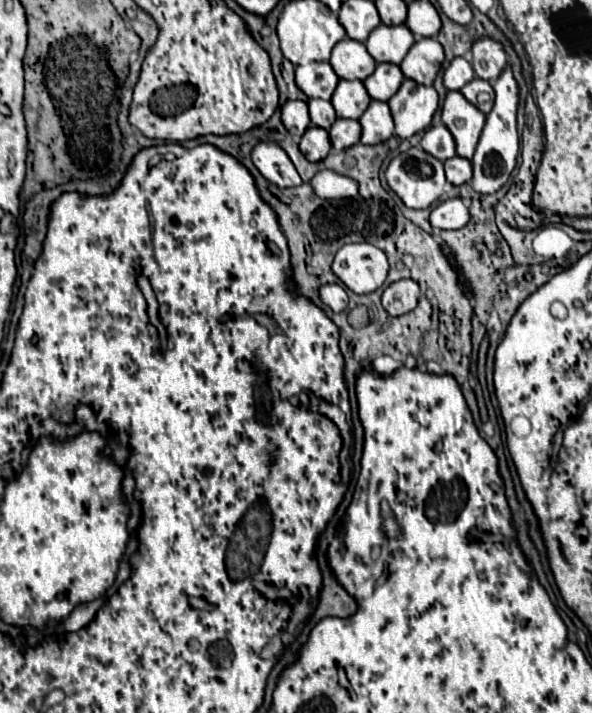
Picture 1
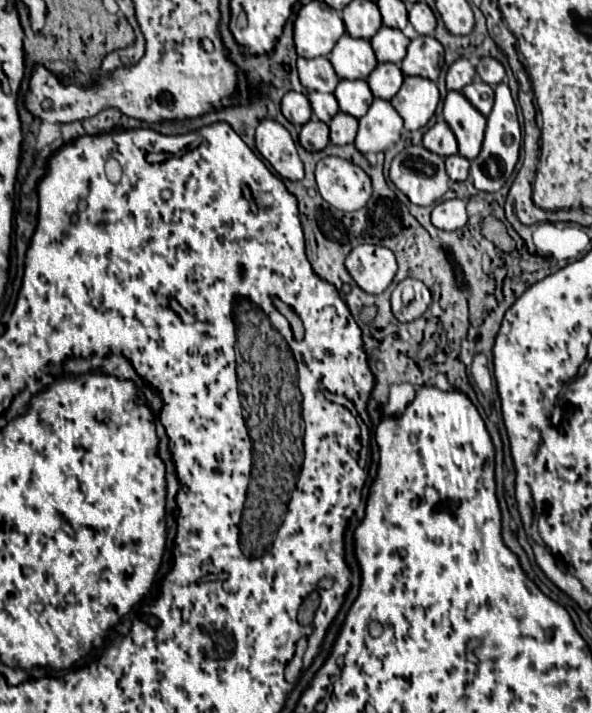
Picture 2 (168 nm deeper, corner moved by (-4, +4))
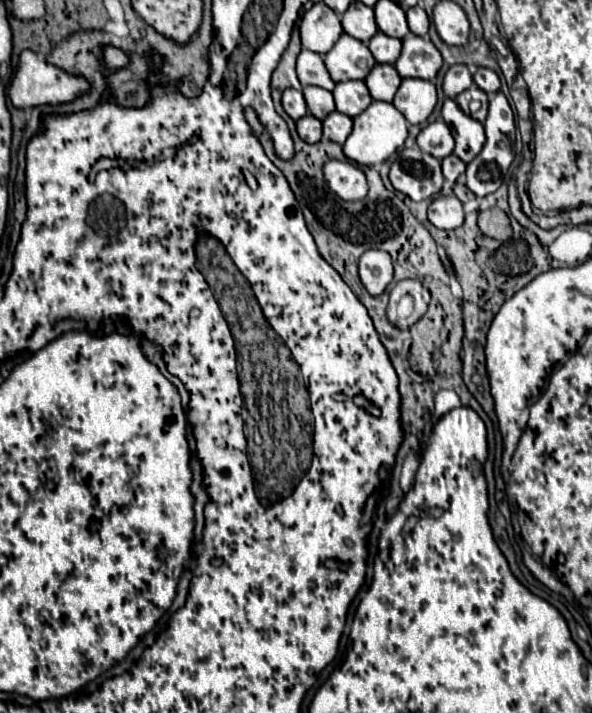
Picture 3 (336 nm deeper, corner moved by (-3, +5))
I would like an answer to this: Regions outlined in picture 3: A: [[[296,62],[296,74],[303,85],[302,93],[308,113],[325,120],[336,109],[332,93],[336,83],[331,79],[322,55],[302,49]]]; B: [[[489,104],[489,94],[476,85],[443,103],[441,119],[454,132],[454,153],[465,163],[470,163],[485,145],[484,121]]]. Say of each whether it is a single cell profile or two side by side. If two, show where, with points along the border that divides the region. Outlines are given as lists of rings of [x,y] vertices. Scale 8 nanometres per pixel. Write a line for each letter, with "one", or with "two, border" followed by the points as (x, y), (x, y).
A: two, border (303, 87), (305, 85), (316, 85), (331, 91)
B: two, border (454, 98), (456, 103), (466, 113), (483, 123)

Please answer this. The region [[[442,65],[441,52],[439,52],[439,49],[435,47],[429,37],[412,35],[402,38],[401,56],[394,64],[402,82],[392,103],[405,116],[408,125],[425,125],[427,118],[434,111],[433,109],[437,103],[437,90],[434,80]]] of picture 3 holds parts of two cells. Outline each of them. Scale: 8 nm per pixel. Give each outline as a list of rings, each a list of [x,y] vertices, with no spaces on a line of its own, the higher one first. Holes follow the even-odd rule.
[[[412,35],[402,38],[401,56],[394,64],[401,79],[434,81],[442,65],[441,52],[429,37]]]
[[[404,78],[392,103],[407,120],[408,125],[426,124],[437,103],[434,81]]]

